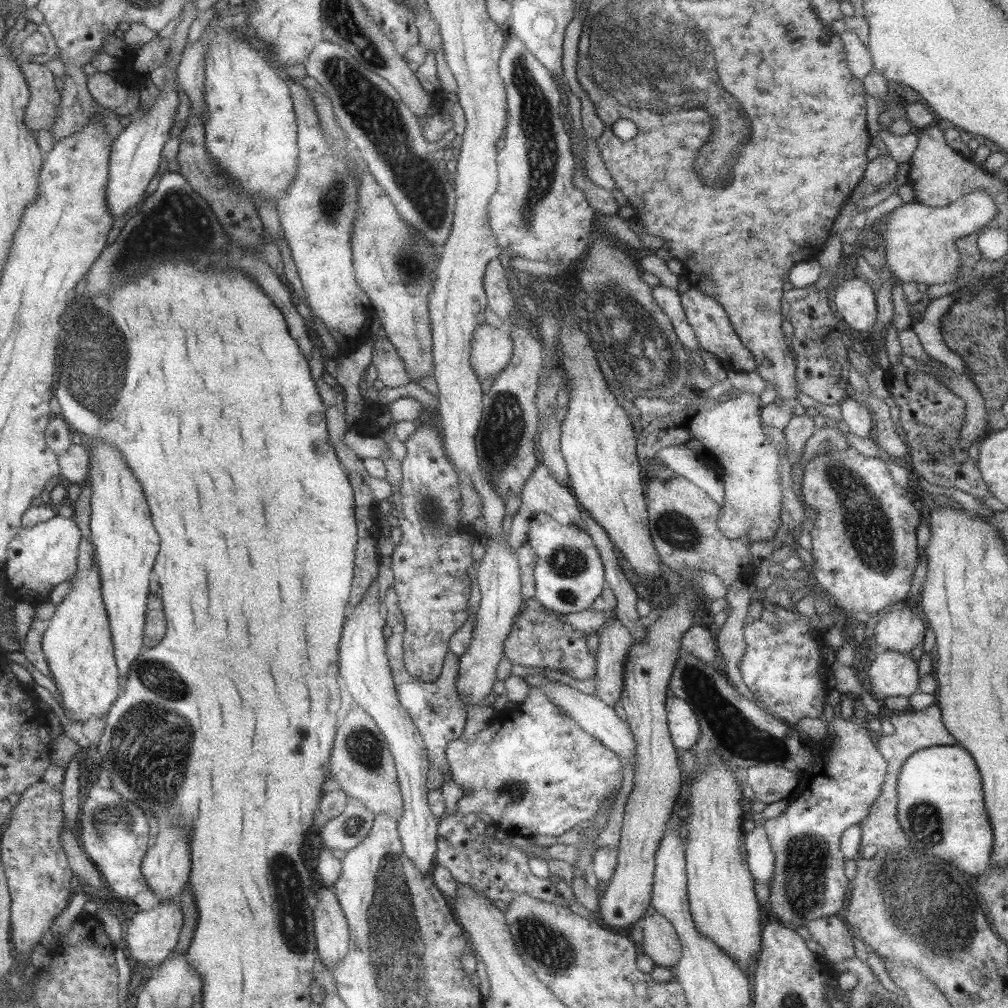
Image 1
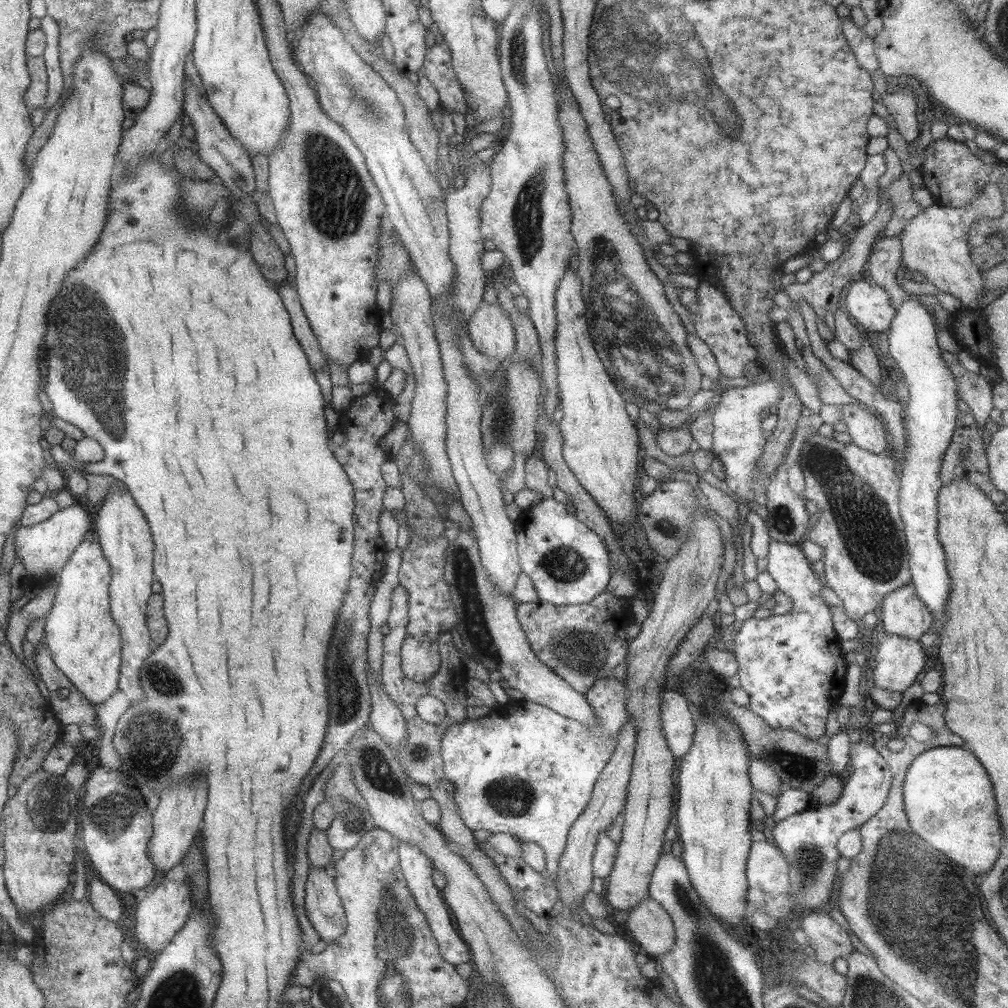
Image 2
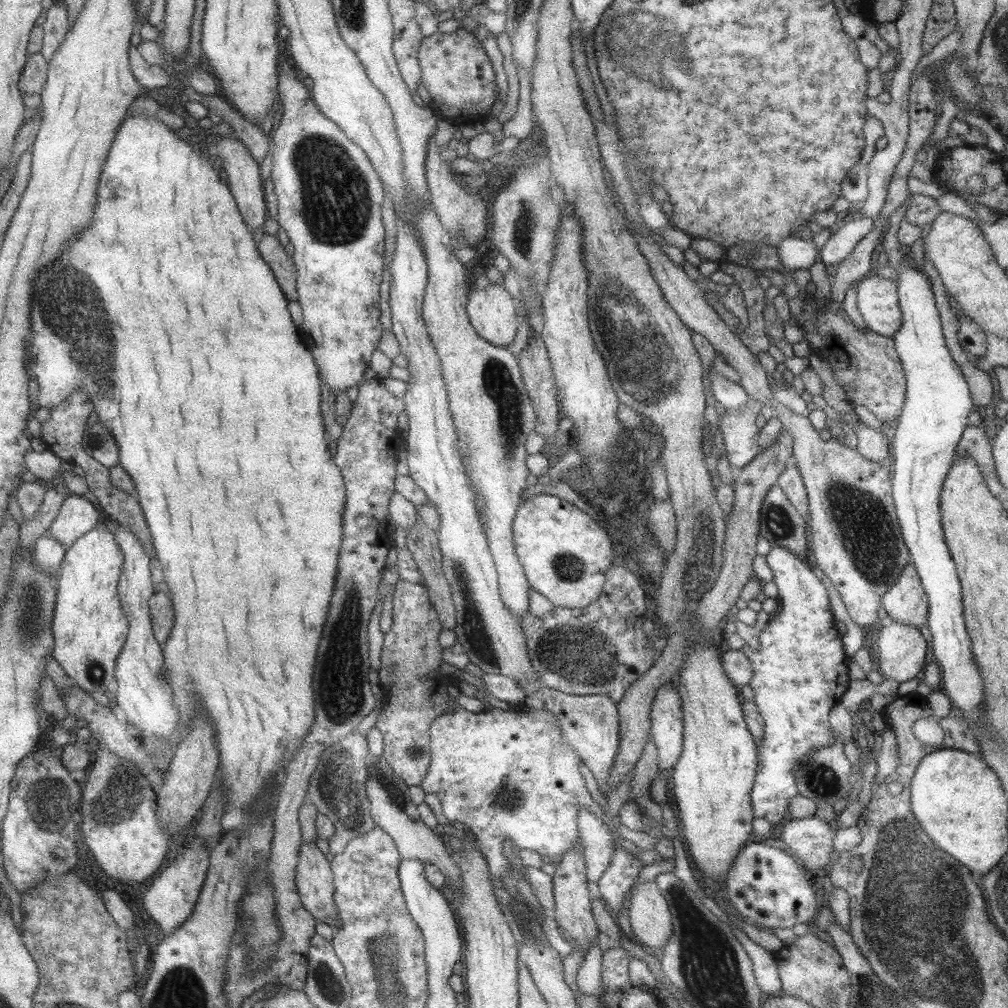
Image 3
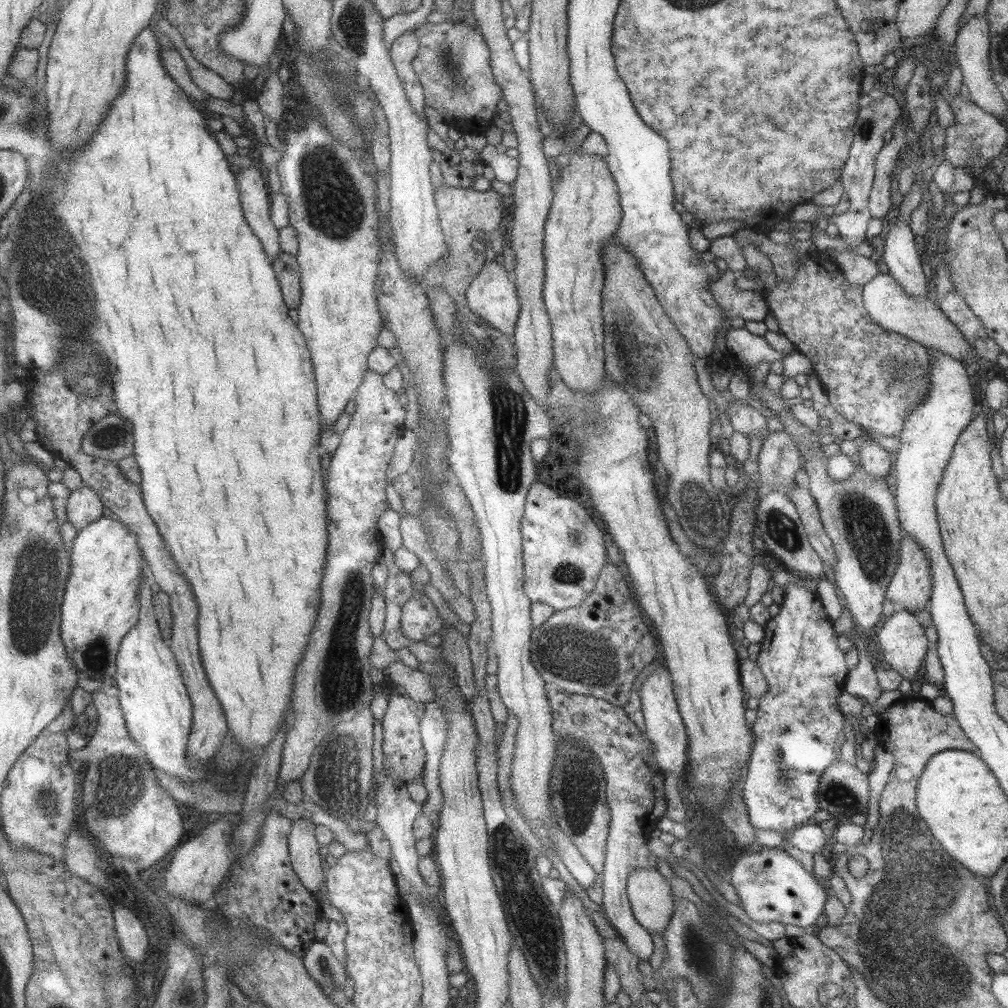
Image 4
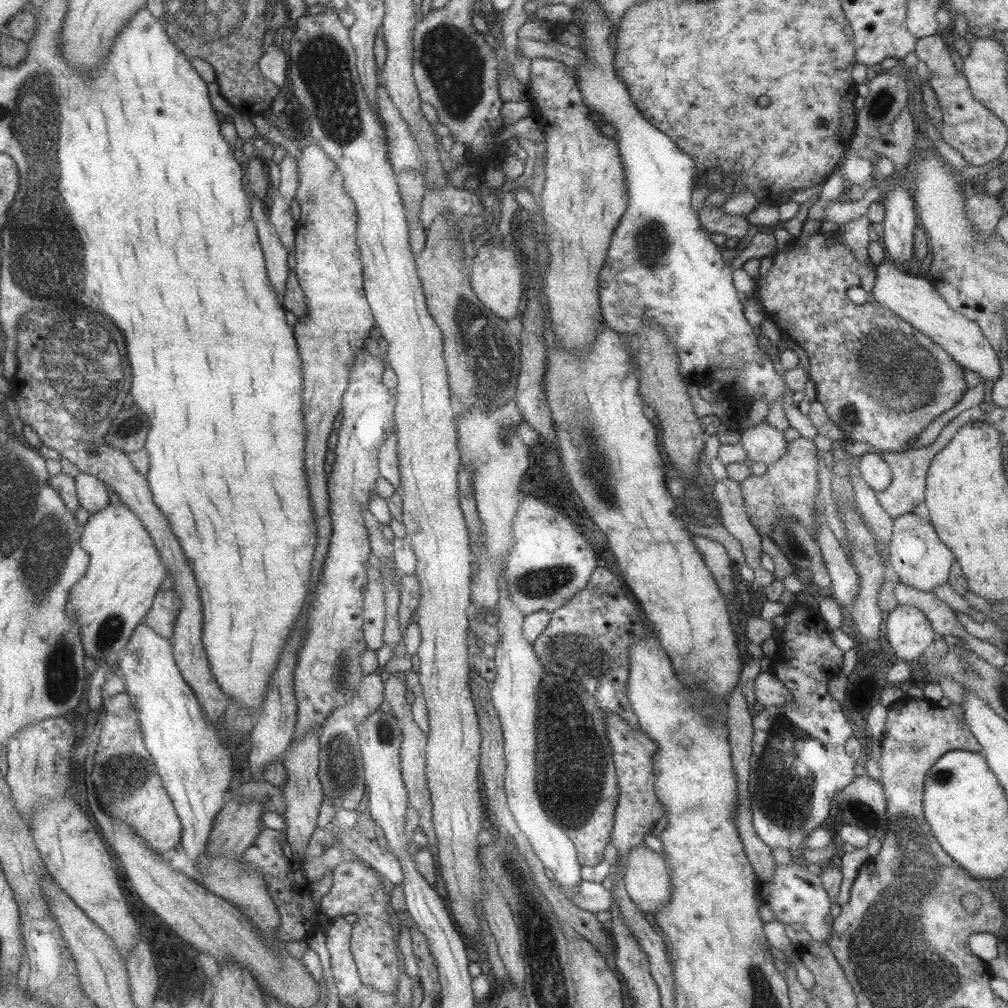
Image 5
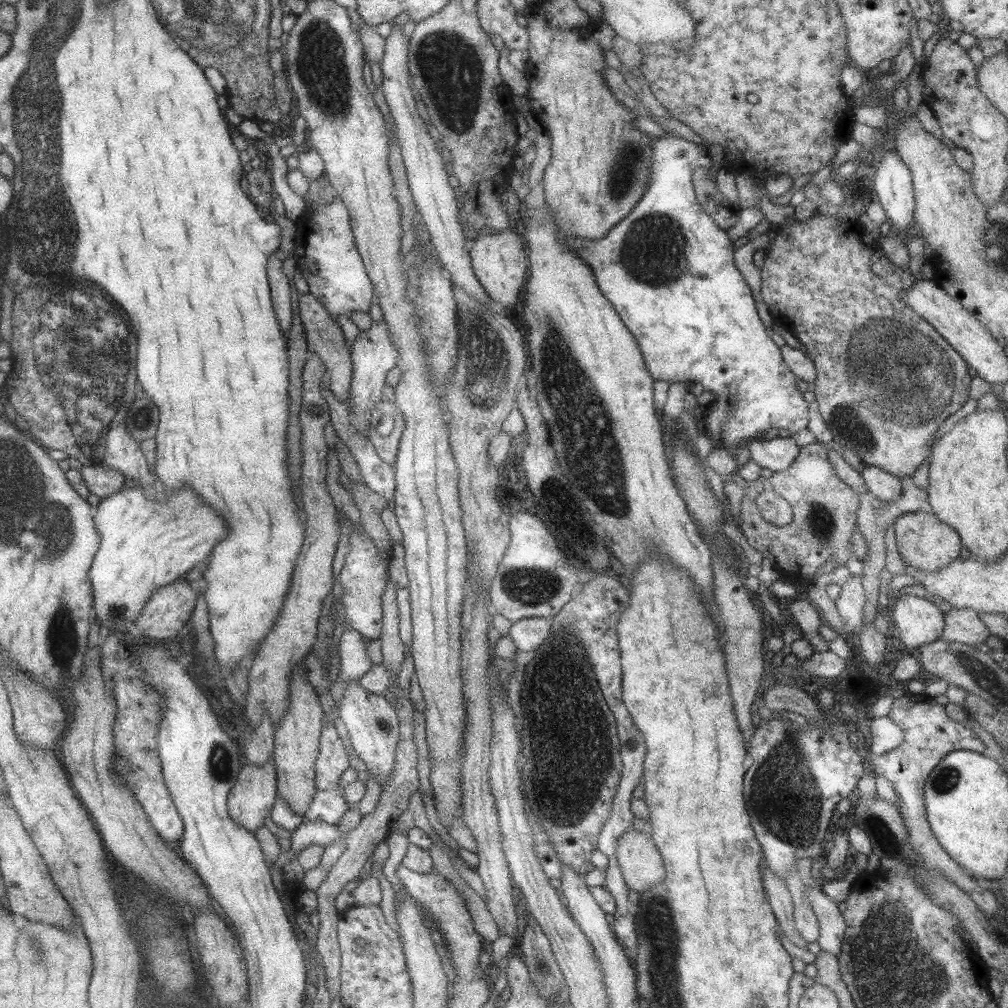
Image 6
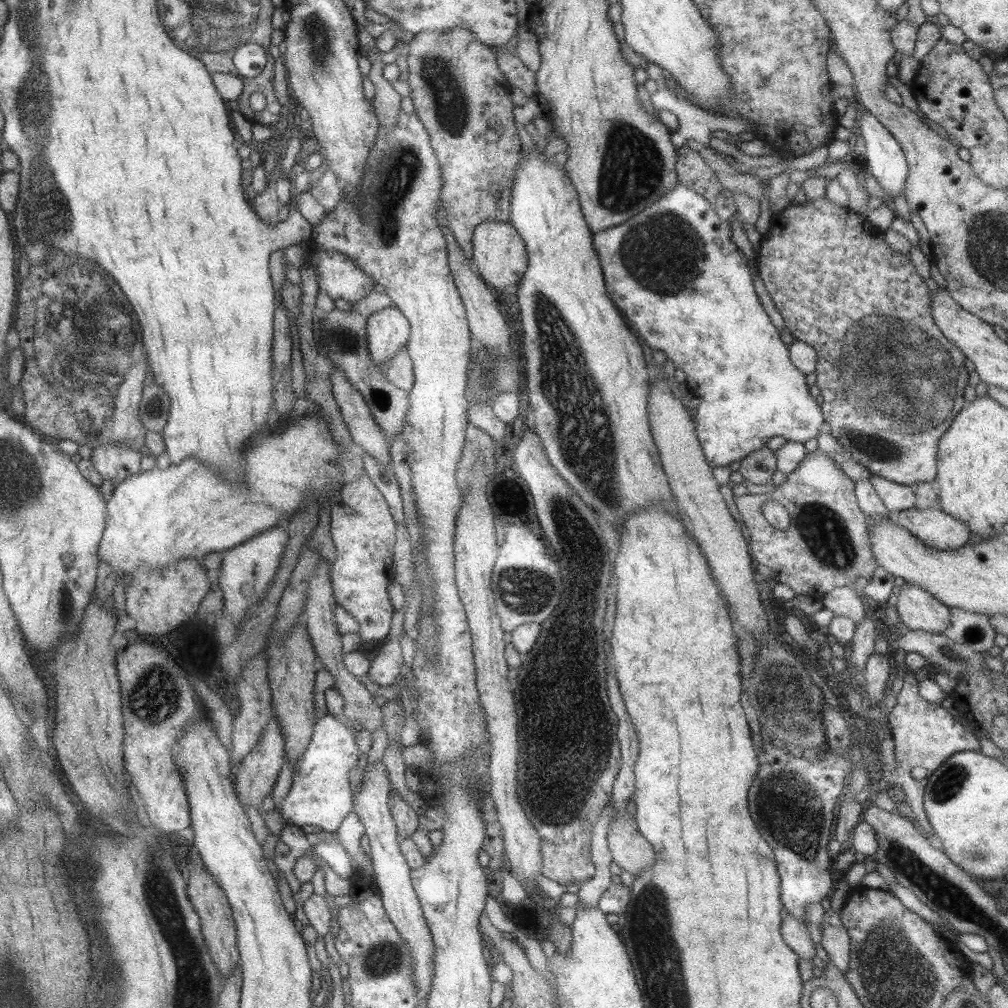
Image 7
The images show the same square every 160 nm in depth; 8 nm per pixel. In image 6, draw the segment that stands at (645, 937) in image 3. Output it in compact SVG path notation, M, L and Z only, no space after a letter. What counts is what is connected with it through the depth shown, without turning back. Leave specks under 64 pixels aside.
M627 829L617 839L615 854L624 883L635 892L645 892L665 878L662 856L647 830Z

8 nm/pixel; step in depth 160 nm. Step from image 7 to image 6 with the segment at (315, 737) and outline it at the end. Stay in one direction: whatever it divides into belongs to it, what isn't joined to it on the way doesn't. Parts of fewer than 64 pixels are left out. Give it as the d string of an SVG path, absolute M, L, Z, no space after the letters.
M324 723L319 737L319 753L315 759L314 785L316 788L313 800L306 810L305 819L321 819L327 824L337 824L342 814L351 806L343 799L343 790L338 790L338 782L341 773L348 767L347 753L341 743L341 739L335 733L333 724Z

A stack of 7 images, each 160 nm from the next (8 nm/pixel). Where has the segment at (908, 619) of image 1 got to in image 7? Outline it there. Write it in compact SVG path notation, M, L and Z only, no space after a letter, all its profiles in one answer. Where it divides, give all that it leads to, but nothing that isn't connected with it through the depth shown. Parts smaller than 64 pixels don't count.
M912 507L894 516L894 522L909 531L919 543L934 550L956 550L969 540L969 527L941 510Z

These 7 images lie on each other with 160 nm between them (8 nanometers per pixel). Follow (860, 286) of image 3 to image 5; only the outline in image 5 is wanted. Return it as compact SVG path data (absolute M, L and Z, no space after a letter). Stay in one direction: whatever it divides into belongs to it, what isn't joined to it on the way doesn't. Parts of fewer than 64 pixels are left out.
M888 258L875 267L875 273L877 275L875 275L870 294L879 306L888 308L901 320L930 338L963 369L977 372L983 380L994 381L999 378L999 359L988 340L983 336L979 325L962 314L953 312L935 290L930 279L909 275L907 271L894 266Z

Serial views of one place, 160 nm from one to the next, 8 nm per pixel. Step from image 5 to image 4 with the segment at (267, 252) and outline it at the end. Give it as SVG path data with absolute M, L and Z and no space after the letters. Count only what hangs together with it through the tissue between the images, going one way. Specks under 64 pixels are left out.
M253 165L241 167L235 174L241 212L252 233L260 240L264 253L273 258L280 250L278 230L270 219L270 194L259 170Z

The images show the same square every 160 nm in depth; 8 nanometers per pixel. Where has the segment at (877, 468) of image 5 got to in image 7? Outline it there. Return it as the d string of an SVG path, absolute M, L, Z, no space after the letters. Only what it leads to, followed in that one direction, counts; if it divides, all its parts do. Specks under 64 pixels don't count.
M877 475L869 476L869 482L887 511L896 513L914 507L915 493L911 486L896 484Z

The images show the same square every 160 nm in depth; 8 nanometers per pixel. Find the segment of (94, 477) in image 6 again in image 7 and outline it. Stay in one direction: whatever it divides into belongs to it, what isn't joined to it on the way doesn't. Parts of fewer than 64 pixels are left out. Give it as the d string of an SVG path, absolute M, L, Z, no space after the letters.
M107 442L92 449L90 461L101 479L109 480L117 485L125 478L138 474L139 459L142 455L143 452L132 448L132 446Z

